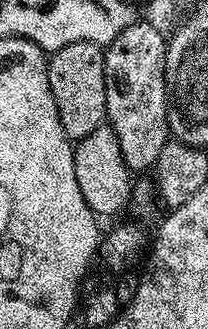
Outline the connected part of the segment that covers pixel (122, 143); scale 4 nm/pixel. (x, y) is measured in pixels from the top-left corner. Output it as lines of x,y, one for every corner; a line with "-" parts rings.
134,22
105,48
105,85
107,86
105,114
109,127
115,130
115,138
119,138
119,150
123,150
123,162
127,162
130,173
133,174
145,174
148,168
150,171
156,165
159,150
163,150
163,146
171,138
165,93
166,47
166,33
161,33
153,24

